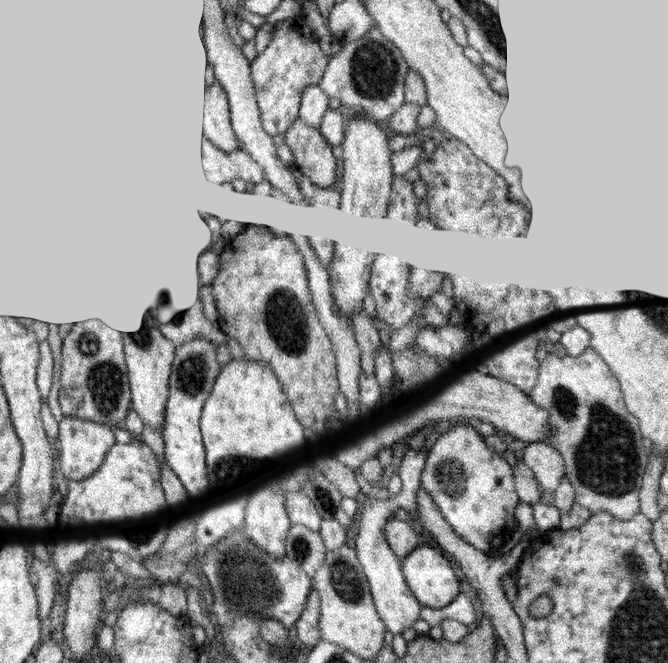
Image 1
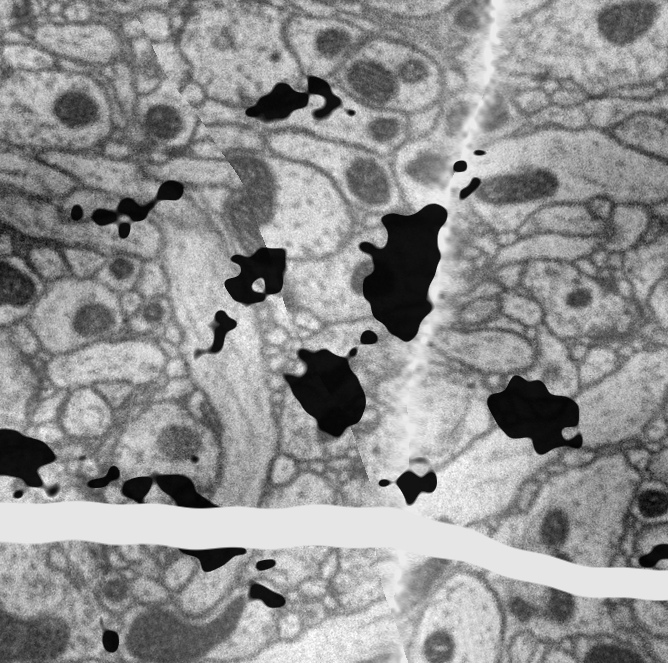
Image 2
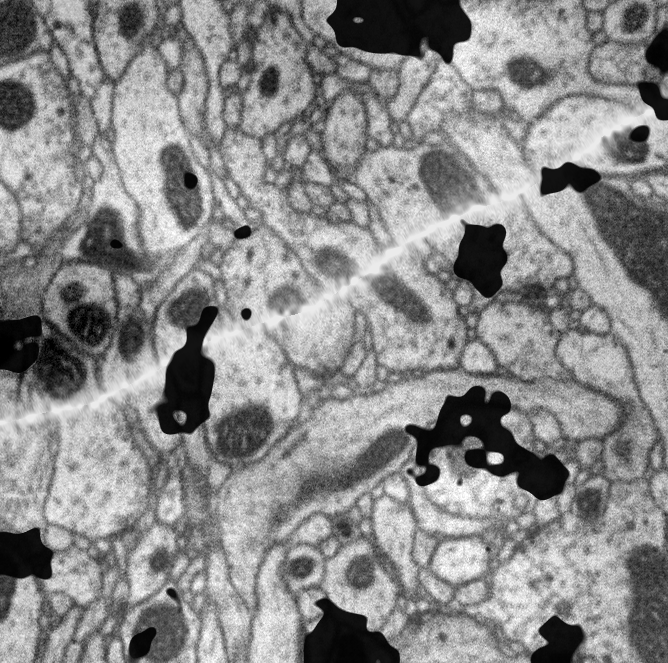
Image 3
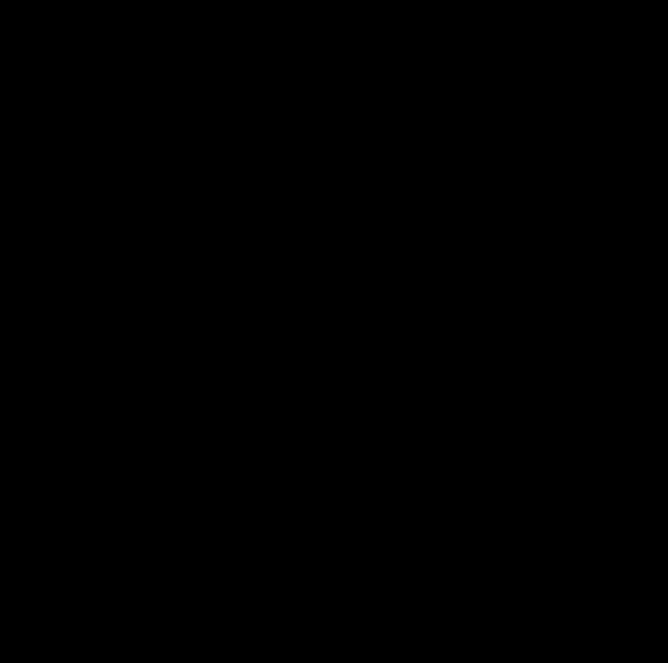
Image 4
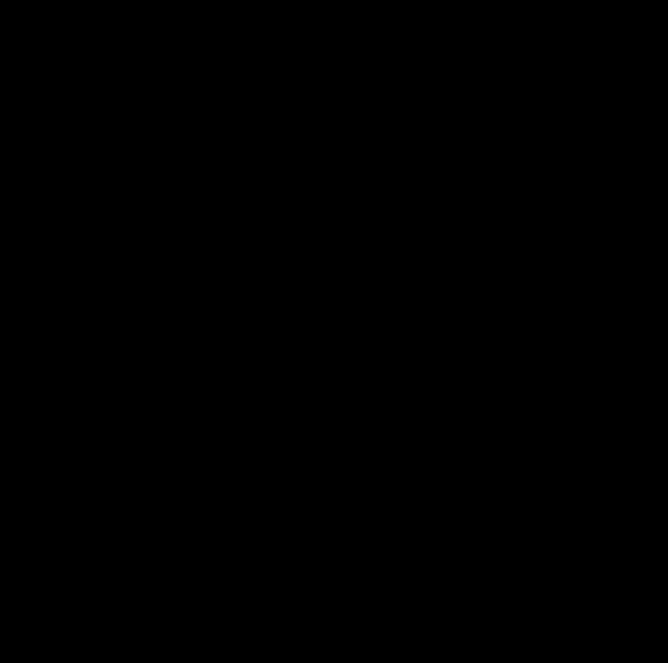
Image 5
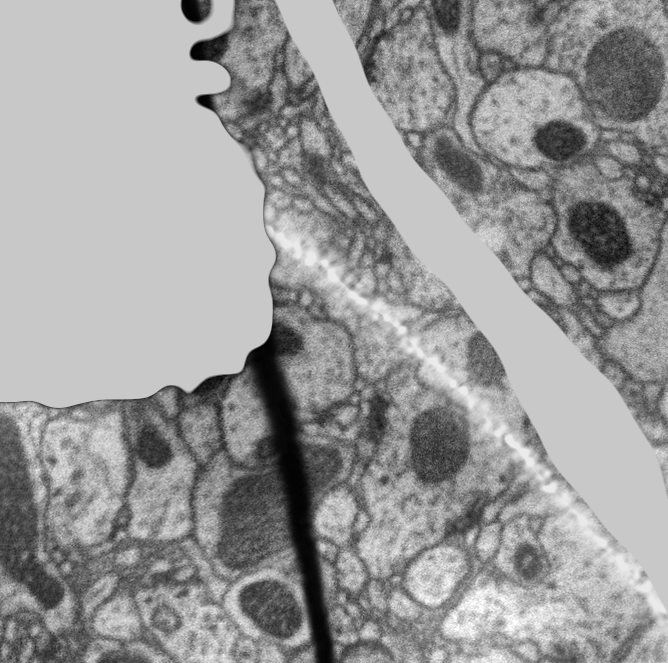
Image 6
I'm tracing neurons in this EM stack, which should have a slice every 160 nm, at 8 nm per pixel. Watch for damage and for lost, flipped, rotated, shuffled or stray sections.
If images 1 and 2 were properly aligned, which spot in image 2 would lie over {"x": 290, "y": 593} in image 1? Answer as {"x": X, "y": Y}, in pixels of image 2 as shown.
{"x": 84, "y": 254}

